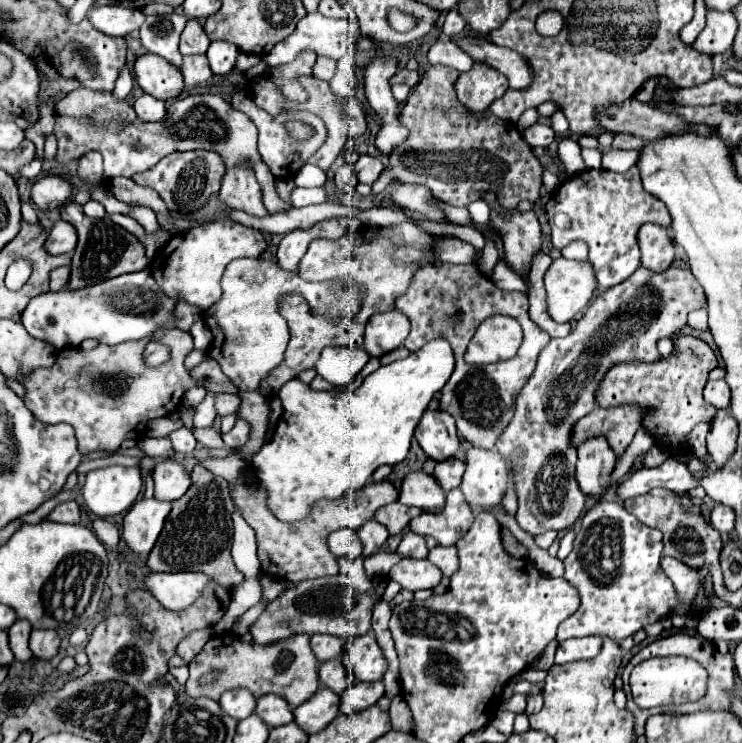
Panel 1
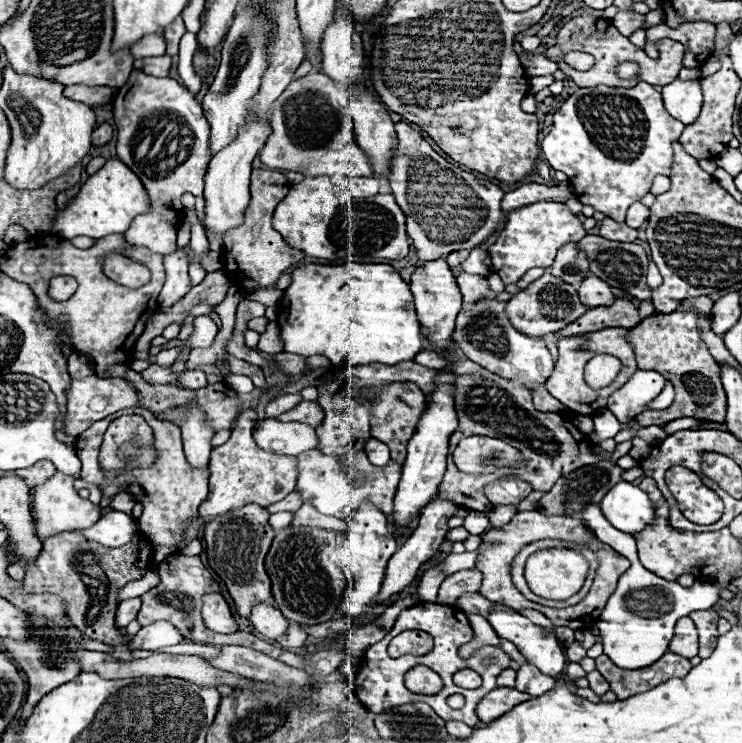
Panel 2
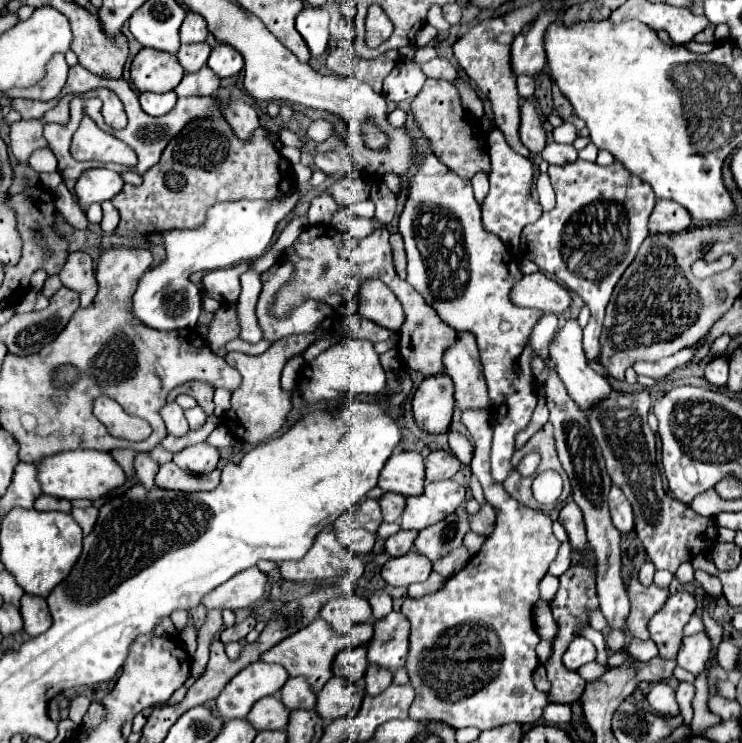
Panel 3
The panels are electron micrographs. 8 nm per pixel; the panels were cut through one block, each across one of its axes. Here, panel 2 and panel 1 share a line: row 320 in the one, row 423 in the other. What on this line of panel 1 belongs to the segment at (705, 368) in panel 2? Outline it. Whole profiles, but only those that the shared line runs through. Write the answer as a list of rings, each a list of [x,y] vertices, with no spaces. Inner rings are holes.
[[[680,334],[674,338],[674,350],[670,358],[660,358],[656,362],[620,362],[614,364],[596,388],[596,402],[602,408],[614,408],[624,404],[636,404],[644,410],[642,426],[654,436],[654,444],[672,454],[686,452],[688,432],[698,422],[710,422],[716,414],[714,406],[708,406],[702,398],[702,390],[708,382],[708,374],[718,366],[712,348],[690,334]]]

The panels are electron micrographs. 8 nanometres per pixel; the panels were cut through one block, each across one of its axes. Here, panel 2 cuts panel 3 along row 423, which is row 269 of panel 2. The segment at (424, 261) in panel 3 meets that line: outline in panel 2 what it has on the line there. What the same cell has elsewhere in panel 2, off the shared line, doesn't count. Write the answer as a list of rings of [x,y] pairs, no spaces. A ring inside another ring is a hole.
[[[540,200],[522,208],[516,208],[508,216],[508,224],[498,236],[498,240],[488,248],[494,272],[504,280],[504,284],[516,284],[530,268],[536,266],[552,266],[552,260],[556,256],[556,250],[564,242],[578,242],[586,230],[582,228],[582,222],[576,214],[572,214],[564,204],[560,202],[548,202]]]

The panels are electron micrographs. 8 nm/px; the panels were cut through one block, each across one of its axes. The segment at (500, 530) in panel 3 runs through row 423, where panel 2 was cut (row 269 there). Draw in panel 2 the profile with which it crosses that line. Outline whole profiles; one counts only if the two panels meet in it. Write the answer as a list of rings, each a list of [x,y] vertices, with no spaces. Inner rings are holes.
[[[480,248],[470,250],[470,256],[460,264],[460,268],[468,274],[480,274],[480,276],[492,274],[492,264],[488,260],[488,252],[480,250]]]

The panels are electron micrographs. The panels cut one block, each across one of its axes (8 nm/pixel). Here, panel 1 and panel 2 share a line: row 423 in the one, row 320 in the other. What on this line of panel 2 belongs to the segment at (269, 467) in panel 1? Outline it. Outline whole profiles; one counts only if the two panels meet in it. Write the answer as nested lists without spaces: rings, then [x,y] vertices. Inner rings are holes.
[[[304,264],[292,272],[292,284],[284,290],[284,298],[276,306],[278,312],[278,324],[284,340],[284,350],[290,354],[300,354],[300,356],[326,356],[332,360],[334,366],[348,364],[350,366],[372,364],[400,364],[406,360],[414,360],[416,354],[422,350],[422,334],[420,334],[420,322],[416,318],[414,310],[414,298],[410,292],[410,286],[400,278],[400,274],[388,266],[388,264],[342,264],[342,265],[324,265],[324,264]]]

